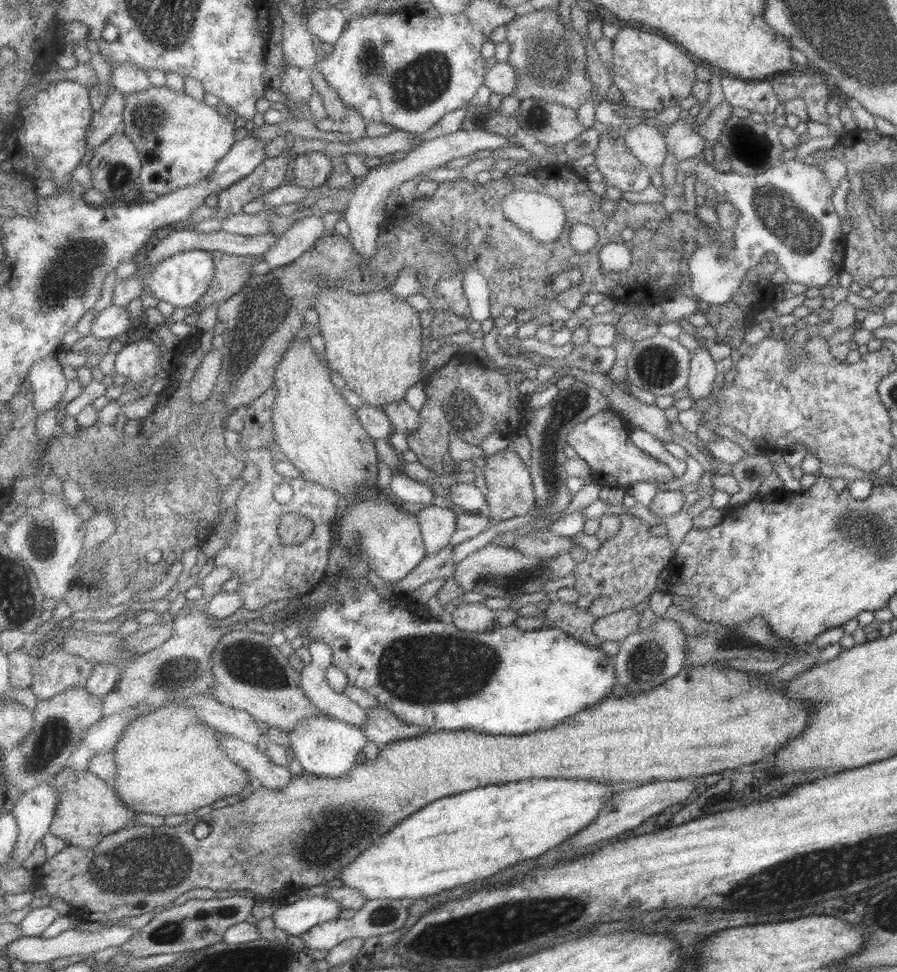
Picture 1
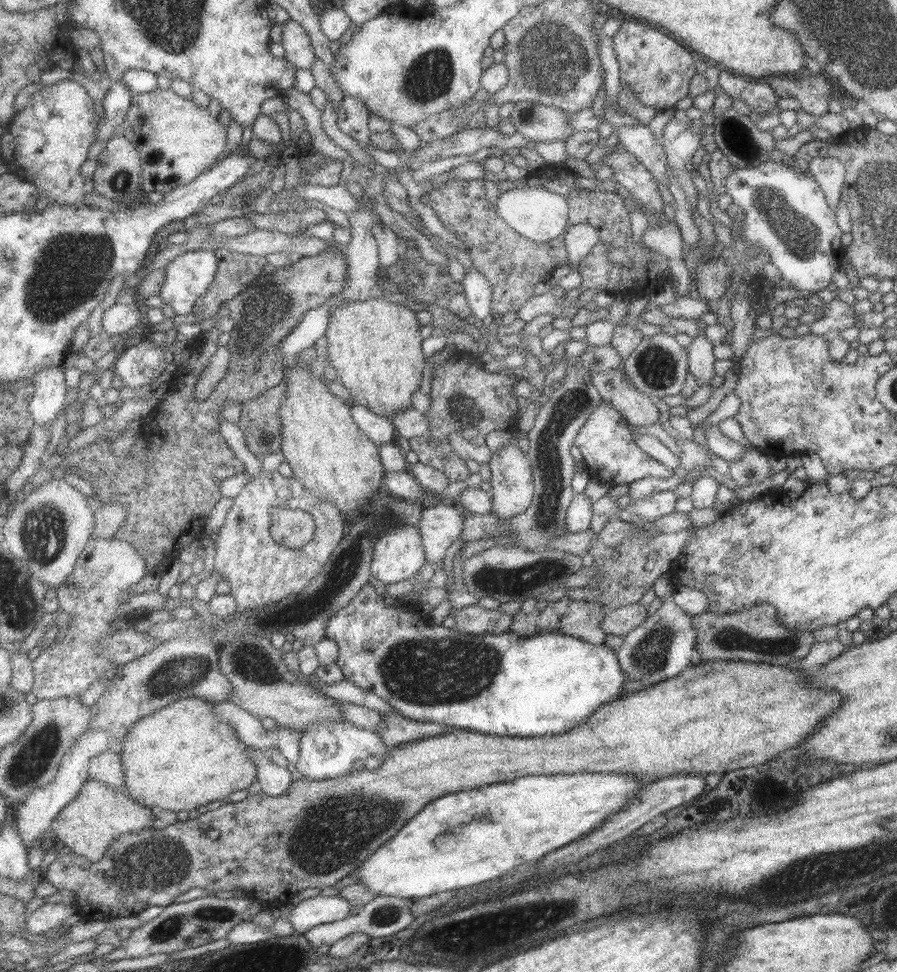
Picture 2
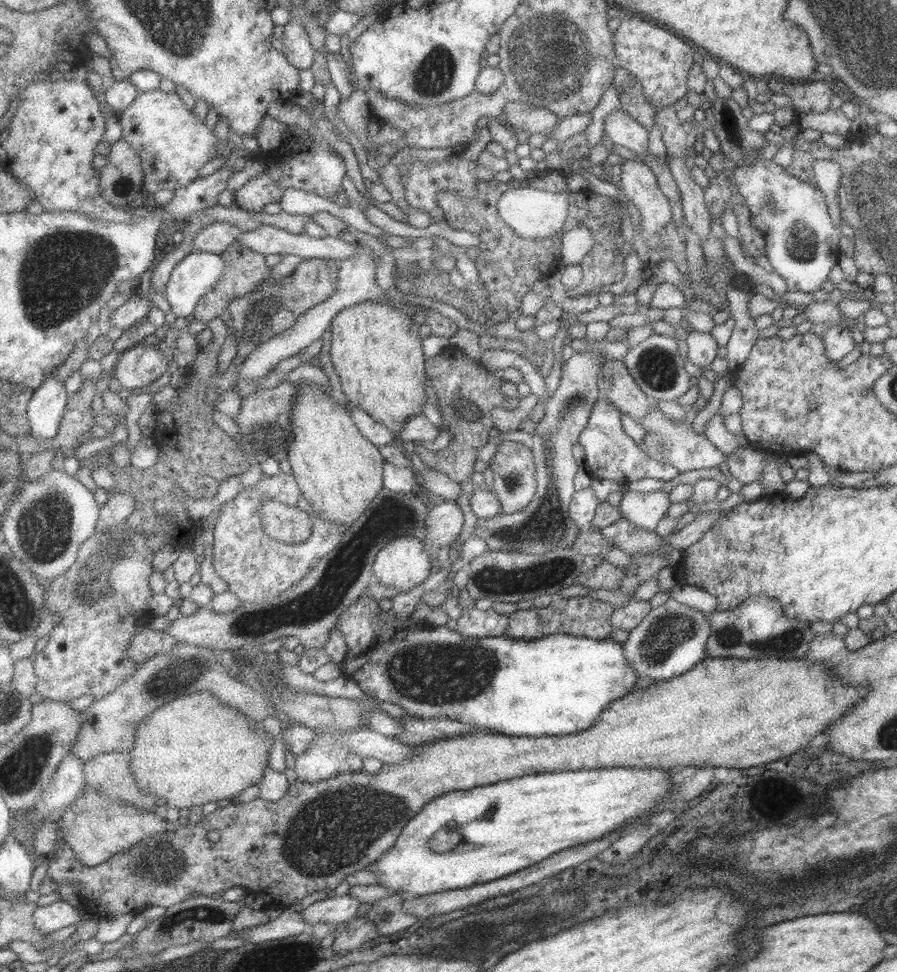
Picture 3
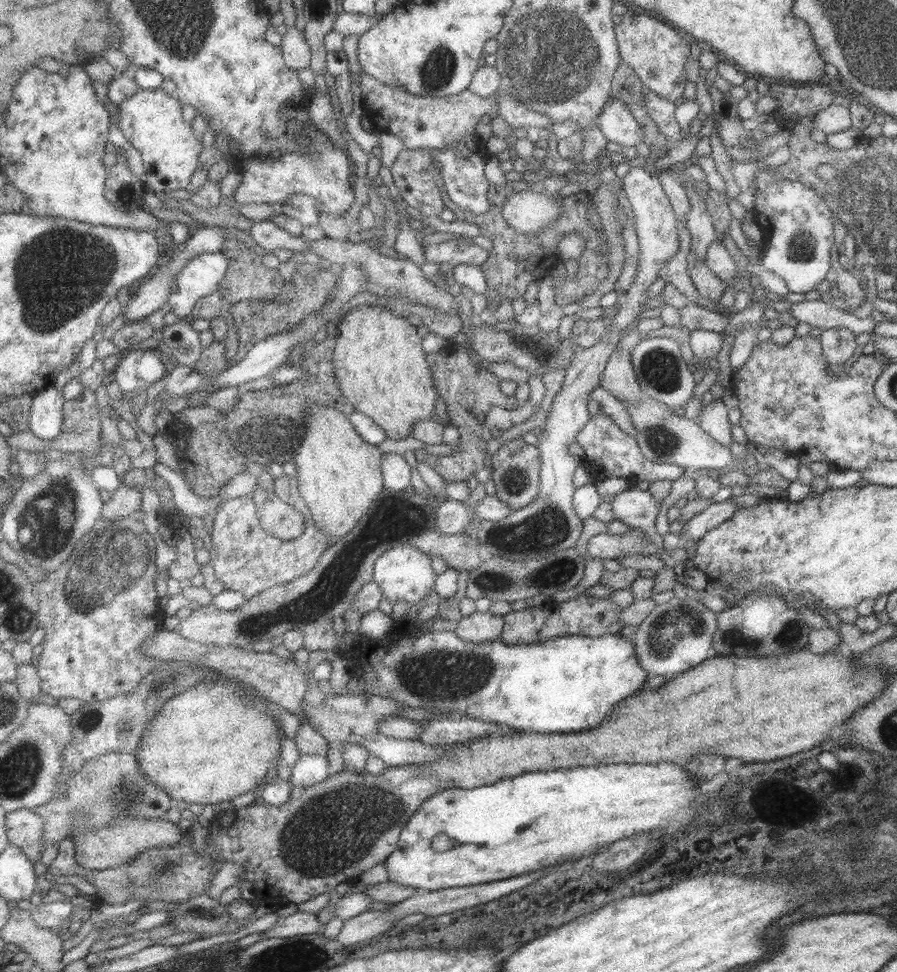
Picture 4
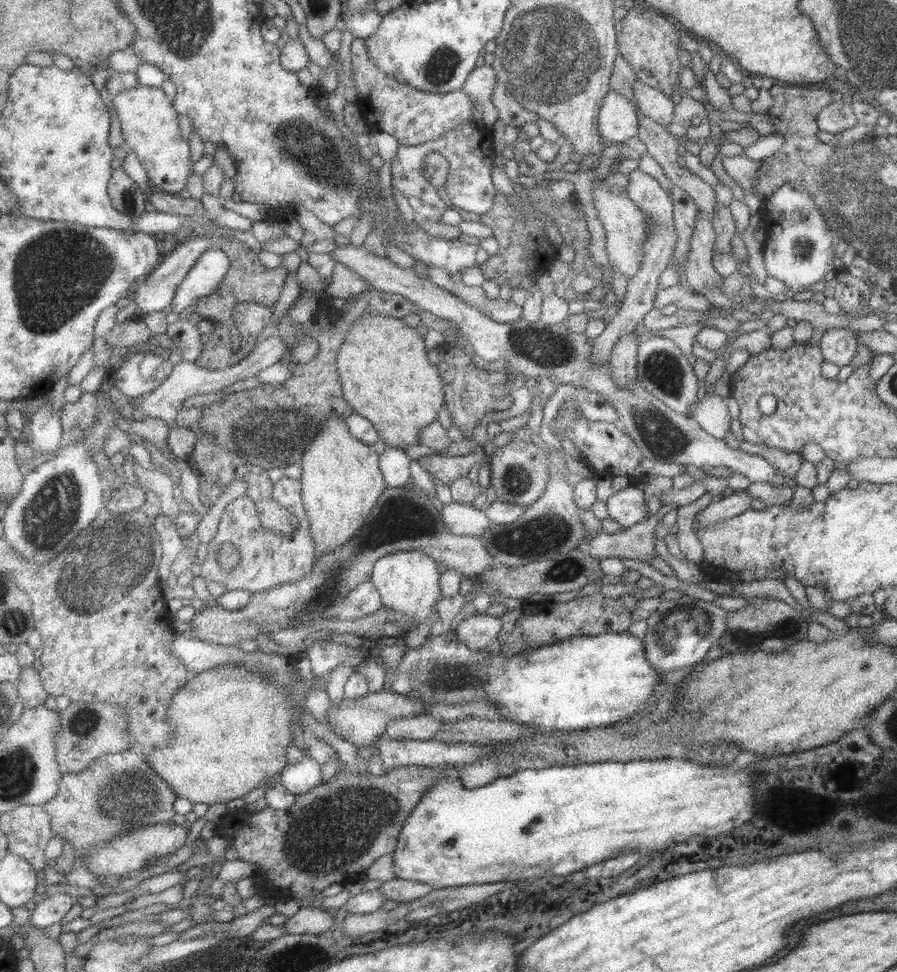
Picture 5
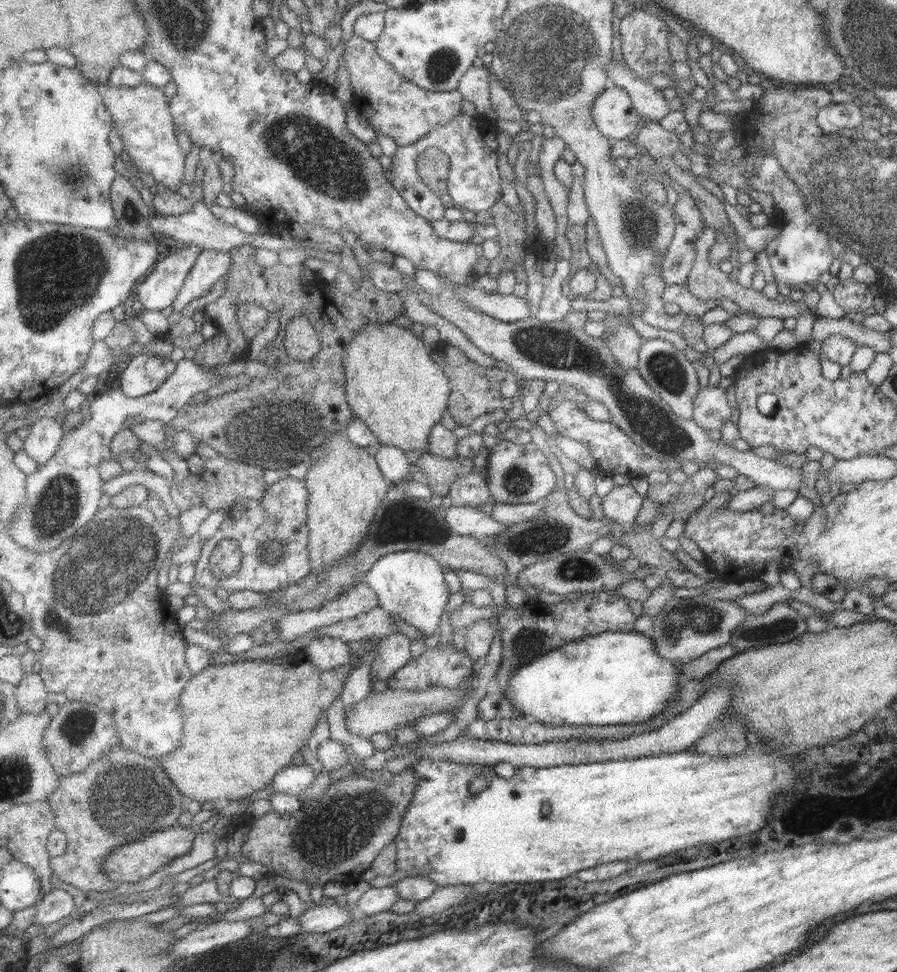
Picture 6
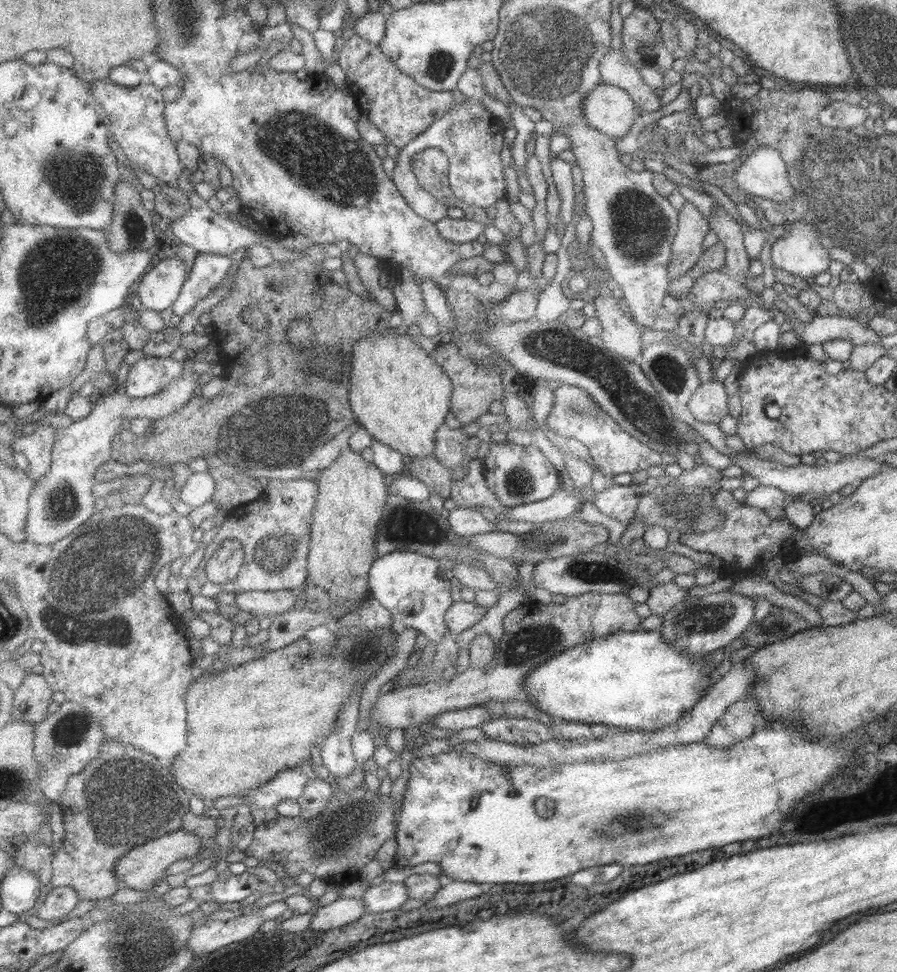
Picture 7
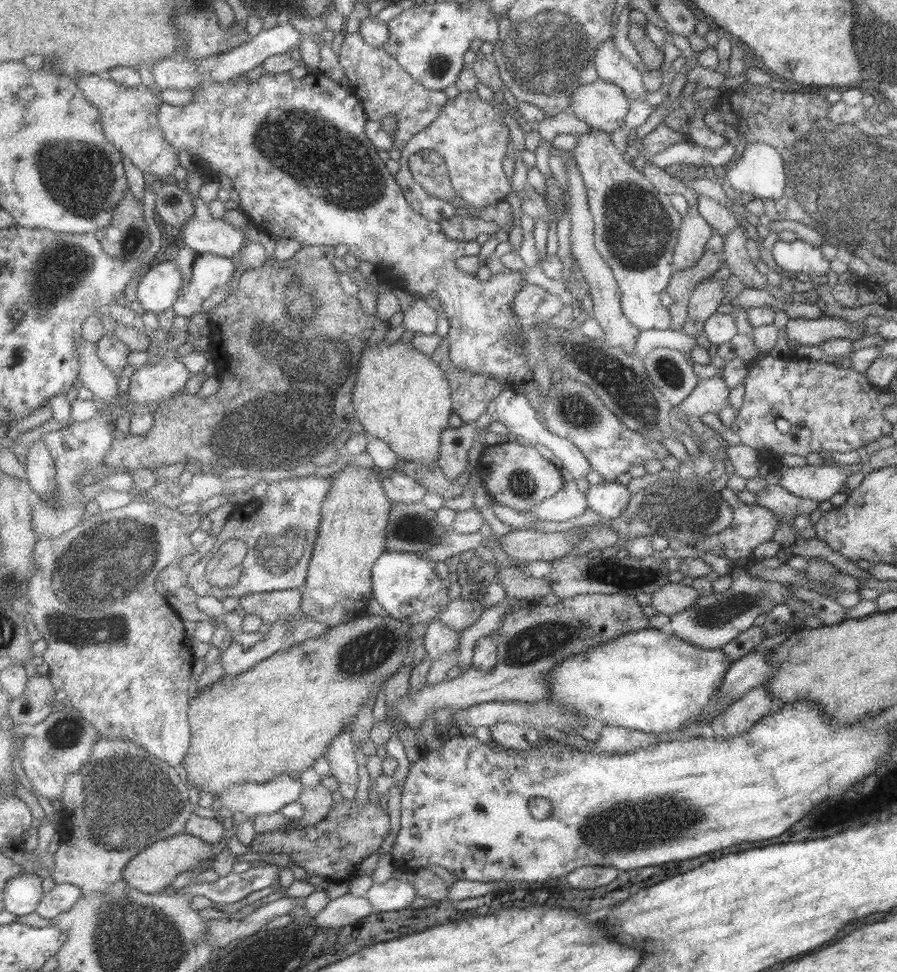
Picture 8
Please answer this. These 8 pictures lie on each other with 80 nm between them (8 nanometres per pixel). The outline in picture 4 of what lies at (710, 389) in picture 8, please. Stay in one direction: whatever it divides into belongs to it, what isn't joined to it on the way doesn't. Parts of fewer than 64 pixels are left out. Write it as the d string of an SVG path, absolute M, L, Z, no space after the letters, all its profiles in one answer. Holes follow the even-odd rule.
M721 400L702 405L699 415L696 417L698 426L719 445L729 448L731 445L731 425L727 421L728 408Z

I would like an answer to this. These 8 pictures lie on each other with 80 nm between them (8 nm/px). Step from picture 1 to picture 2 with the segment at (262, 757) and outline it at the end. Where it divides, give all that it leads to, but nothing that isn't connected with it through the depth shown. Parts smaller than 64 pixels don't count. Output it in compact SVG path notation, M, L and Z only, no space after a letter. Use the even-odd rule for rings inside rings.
M251 748L252 762L259 770L259 783L267 796L283 796L293 784L291 772L287 768L277 766L263 749Z

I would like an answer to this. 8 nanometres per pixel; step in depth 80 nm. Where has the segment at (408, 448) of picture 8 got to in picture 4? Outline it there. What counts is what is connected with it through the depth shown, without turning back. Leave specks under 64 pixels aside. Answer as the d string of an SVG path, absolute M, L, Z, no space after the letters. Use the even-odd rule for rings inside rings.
M359 305L346 315L341 315L341 319L337 328L339 340L334 364L343 394L355 405L357 411L373 418L387 432L387 438L398 441L411 437L417 422L431 419L435 404L440 399L433 371L428 364L428 355L424 350L425 337L419 336L417 326L413 326L409 319L397 316L381 306Z

